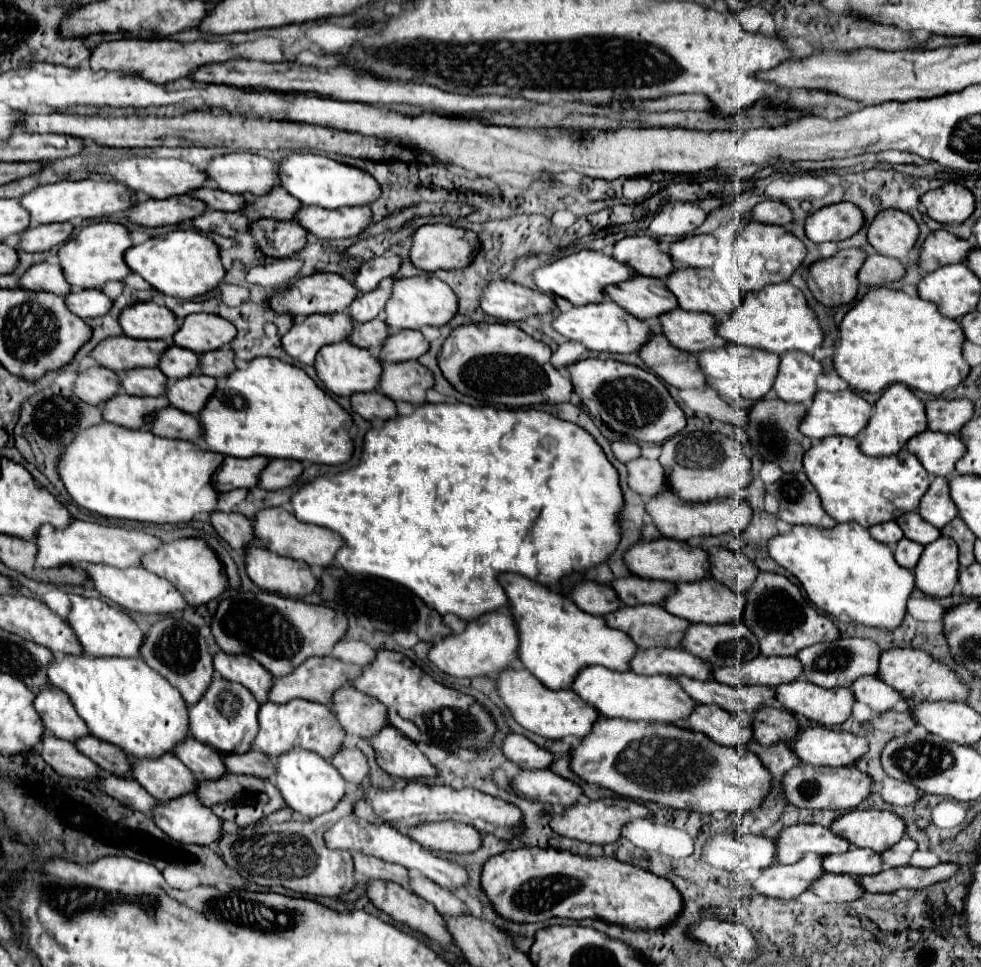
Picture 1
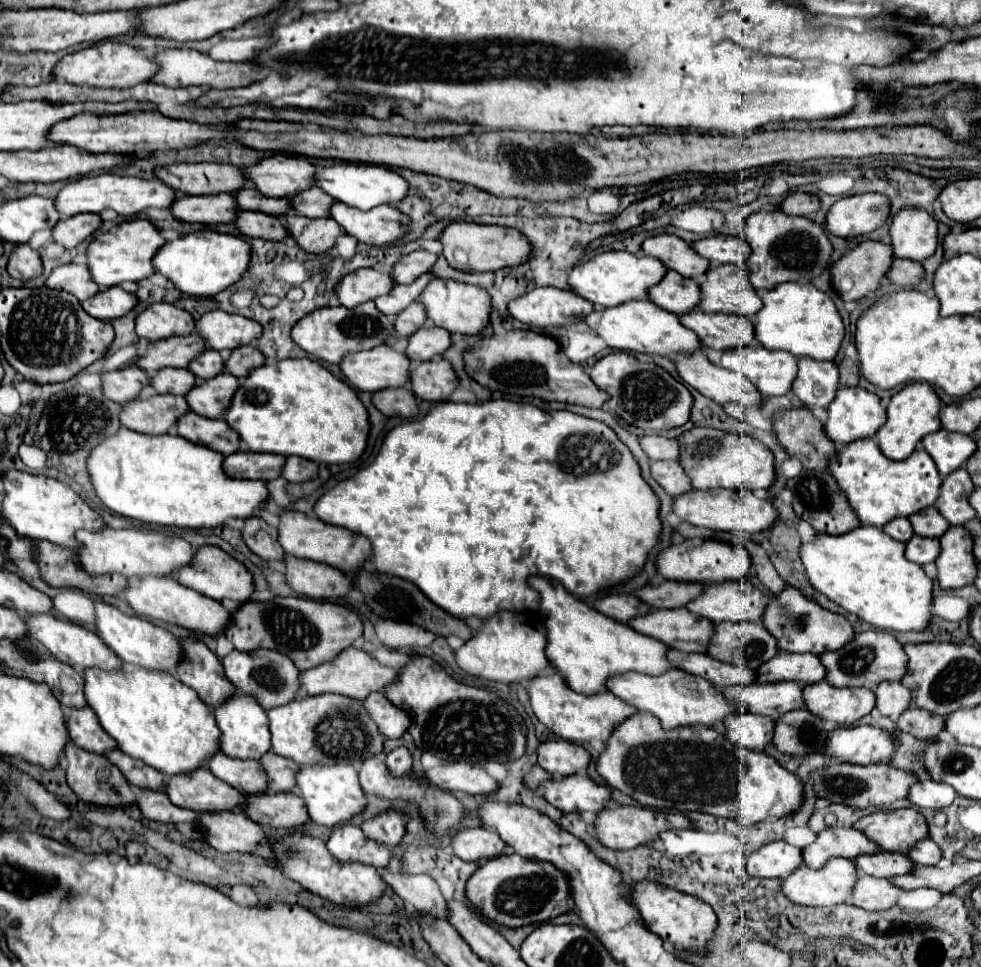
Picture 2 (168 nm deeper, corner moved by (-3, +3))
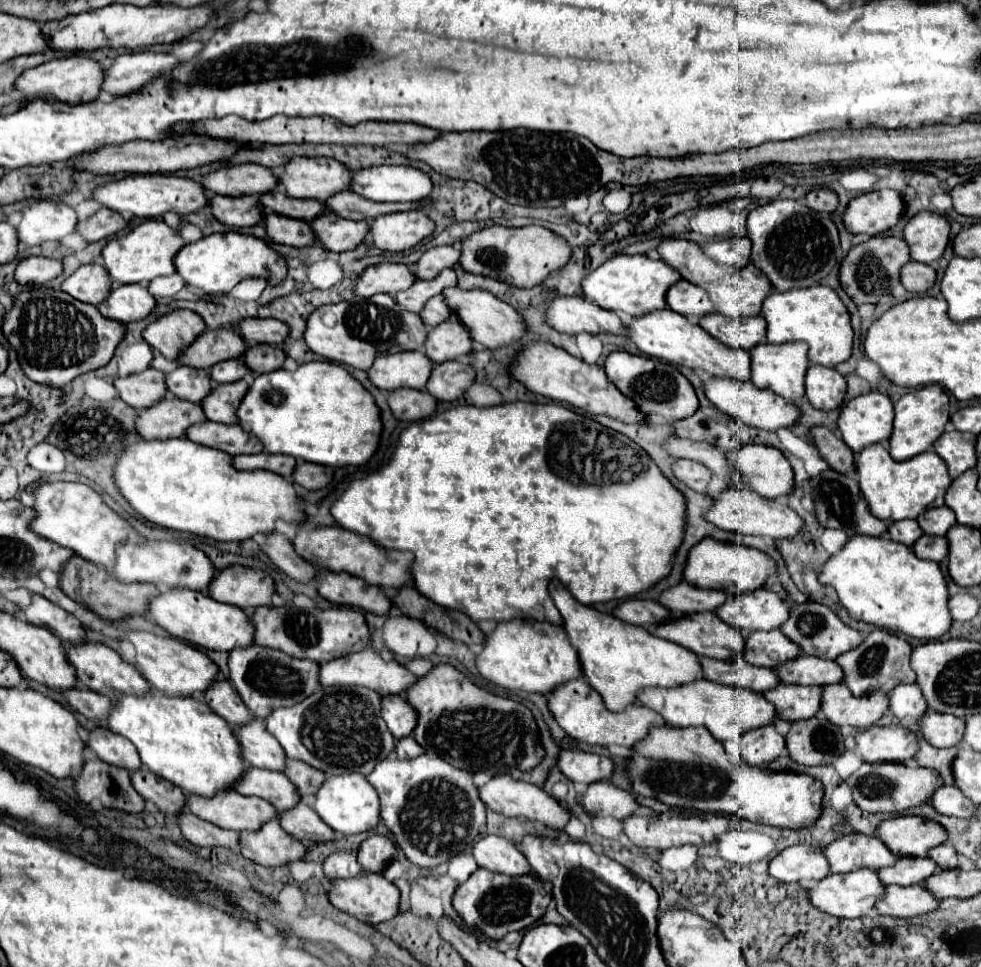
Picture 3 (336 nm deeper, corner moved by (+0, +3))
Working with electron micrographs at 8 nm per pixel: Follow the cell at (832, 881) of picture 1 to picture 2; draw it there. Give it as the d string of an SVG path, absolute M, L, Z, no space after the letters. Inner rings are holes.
M861 875L859 885L855 885L855 893L851 897L851 905L857 905L867 911L885 911L897 905L901 893L903 889L895 887L889 879Z

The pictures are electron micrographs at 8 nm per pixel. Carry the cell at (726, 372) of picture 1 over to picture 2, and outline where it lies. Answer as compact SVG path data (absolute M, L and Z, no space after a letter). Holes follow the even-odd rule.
M747 345L725 351L719 365L735 373L743 373L765 397L785 395L797 377L797 361L793 353L769 351L761 345Z

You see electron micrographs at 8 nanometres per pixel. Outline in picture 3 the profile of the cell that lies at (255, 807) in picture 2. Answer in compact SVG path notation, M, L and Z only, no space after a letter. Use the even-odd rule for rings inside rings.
M298 801L292 809L280 811L276 821L284 831L288 831L302 843L320 843L334 839L334 831L328 829L328 825L316 815L316 811L302 801Z

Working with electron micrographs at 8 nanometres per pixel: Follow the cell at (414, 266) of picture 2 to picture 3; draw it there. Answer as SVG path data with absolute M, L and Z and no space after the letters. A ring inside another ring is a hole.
M456 245L432 247L418 259L418 263L410 265L408 269L412 269L412 273L416 273L416 279L432 279L442 269L454 267L458 263L458 259L460 259L460 247L456 247Z

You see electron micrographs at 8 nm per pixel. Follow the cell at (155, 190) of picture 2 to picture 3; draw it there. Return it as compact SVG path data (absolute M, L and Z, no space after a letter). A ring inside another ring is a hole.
M134 175L120 181L108 181L94 189L92 199L124 217L160 217L168 211L178 215L194 213L208 205L204 189L192 179L180 179L174 175Z

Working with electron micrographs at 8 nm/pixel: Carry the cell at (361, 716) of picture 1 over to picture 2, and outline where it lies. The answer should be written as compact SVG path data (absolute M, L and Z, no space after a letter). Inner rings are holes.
M371 693L363 707L371 713L373 721L379 725L379 731L387 739L399 739L411 725L411 715L399 707L395 707L383 693Z

